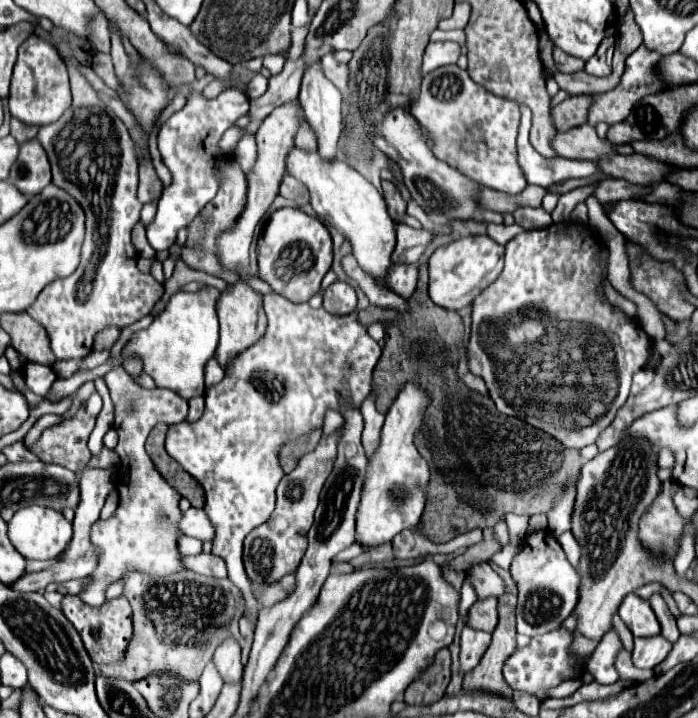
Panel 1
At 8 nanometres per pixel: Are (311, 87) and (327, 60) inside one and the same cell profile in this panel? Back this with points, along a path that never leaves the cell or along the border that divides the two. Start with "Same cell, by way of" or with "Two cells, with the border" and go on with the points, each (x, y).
Two cells, with the border (320, 60), (325, 78), (328, 78), (338, 87), (345, 100)

